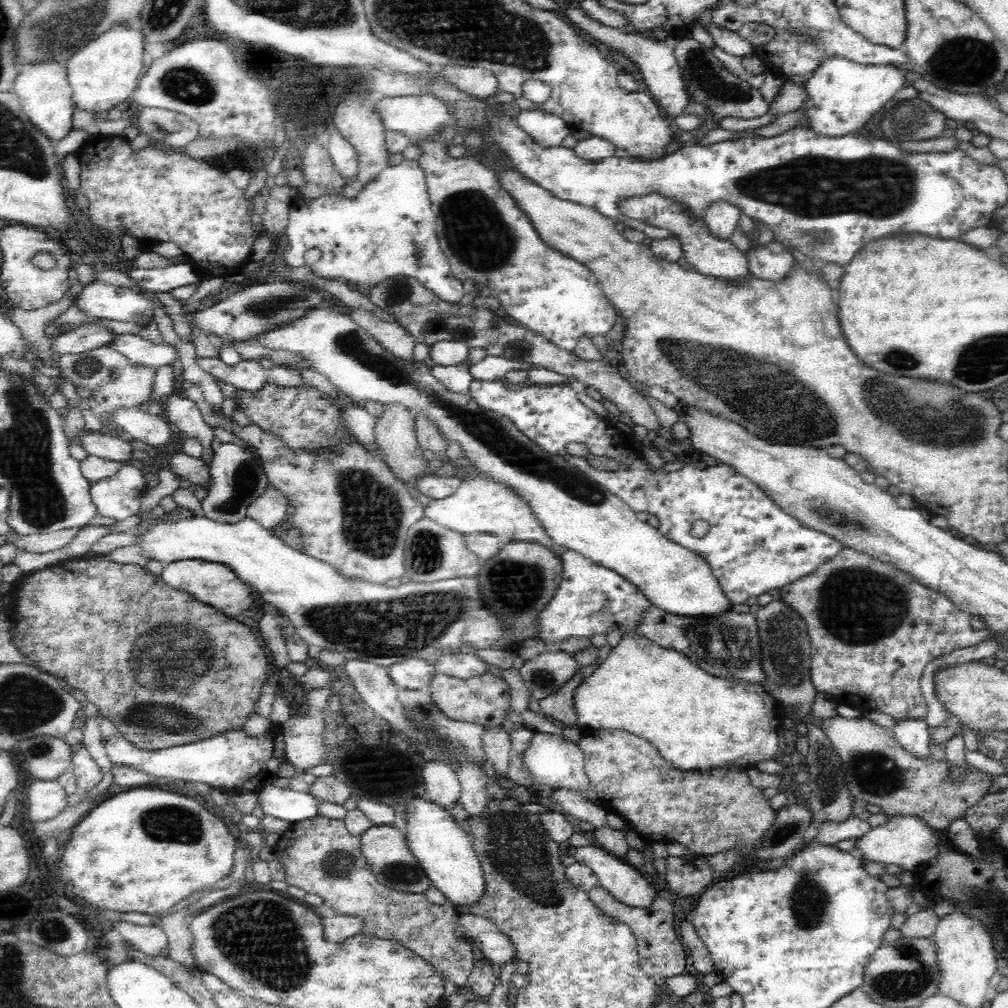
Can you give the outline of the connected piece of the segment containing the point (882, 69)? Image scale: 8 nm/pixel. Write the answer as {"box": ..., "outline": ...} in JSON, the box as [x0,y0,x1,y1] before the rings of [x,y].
{"box":[800,58,910,136],"outline":[[[842,58],[822,63],[807,82],[810,98],[803,104],[805,121],[800,126],[814,129],[826,136],[842,136],[858,131],[878,110],[892,102],[892,97],[908,80],[910,67],[899,64],[858,64]]]}

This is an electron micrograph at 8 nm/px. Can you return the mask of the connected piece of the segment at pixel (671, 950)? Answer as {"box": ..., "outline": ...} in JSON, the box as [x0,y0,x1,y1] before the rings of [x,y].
{"box":[589,884,688,984],"outline":[[[600,884],[589,890],[589,897],[600,910],[617,918],[632,929],[637,942],[638,964],[642,973],[648,978],[660,984],[662,979],[688,972],[685,968],[684,945],[676,936],[674,907],[672,908],[670,902],[655,900],[650,908],[634,908],[616,900],[616,897],[612,896],[611,892]]]}

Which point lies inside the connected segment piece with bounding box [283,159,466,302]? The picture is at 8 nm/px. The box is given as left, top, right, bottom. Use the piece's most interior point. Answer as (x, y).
(389, 229)

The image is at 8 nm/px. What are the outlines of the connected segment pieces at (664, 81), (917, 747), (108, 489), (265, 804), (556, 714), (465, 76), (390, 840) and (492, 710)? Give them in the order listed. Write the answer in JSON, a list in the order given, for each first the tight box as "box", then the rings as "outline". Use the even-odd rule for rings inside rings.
[{"box":[567,1,692,120],"outline":[[[573,1],[567,12],[569,18],[577,27],[588,32],[594,39],[609,43],[613,48],[623,51],[638,66],[639,72],[641,72],[644,78],[643,82],[646,84],[648,90],[650,90],[650,94],[653,95],[655,101],[671,120],[692,102],[690,85],[686,78],[684,78],[682,69],[678,64],[677,58],[674,56],[676,43],[682,38],[667,36],[664,42],[661,43],[652,37],[642,37],[642,35],[634,35],[622,29],[601,26],[596,21],[586,18],[582,14],[582,11],[578,9],[577,3]]]},{"box":[891,717,931,757],"outline":[[[917,717],[893,718],[894,728],[891,730],[898,745],[914,755],[920,755],[920,757],[930,756],[928,746],[931,741],[928,737],[929,725],[926,720]]]},{"box":[91,464,149,520],"outline":[[[126,464],[122,465],[114,476],[98,480],[95,483],[92,482],[91,497],[97,506],[97,512],[102,516],[122,520],[138,513],[140,500],[142,500],[143,494],[147,492],[149,486],[149,477],[146,477],[140,468]]]},{"box":[258,784,319,824],"outline":[[[272,784],[258,792],[261,795],[261,808],[265,814],[291,824],[316,818],[319,815],[318,800],[311,792],[304,793],[293,789],[278,789]]]},{"box":[539,662,584,728],"outline":[[[576,662],[574,674],[570,676],[570,679],[553,694],[546,696],[539,701],[542,712],[553,717],[560,723],[564,723],[564,727],[578,728],[573,695],[577,685],[580,685],[581,682],[584,681],[582,666],[583,664]]]},{"box":[438,67,499,98],"outline":[[[443,67],[438,71],[439,74],[443,71],[448,80],[472,96],[486,98],[499,92],[498,79],[489,70],[480,67]]]},{"box":[361,825,433,893],"outline":[[[375,825],[361,837],[361,851],[377,881],[393,891],[424,893],[433,882],[406,847],[406,840],[398,828]]]},{"box":[428,672,512,730],"outline":[[[434,672],[428,688],[432,703],[452,722],[464,722],[486,730],[505,725],[512,713],[510,686],[503,677],[488,672],[470,676],[467,680]]]}]

